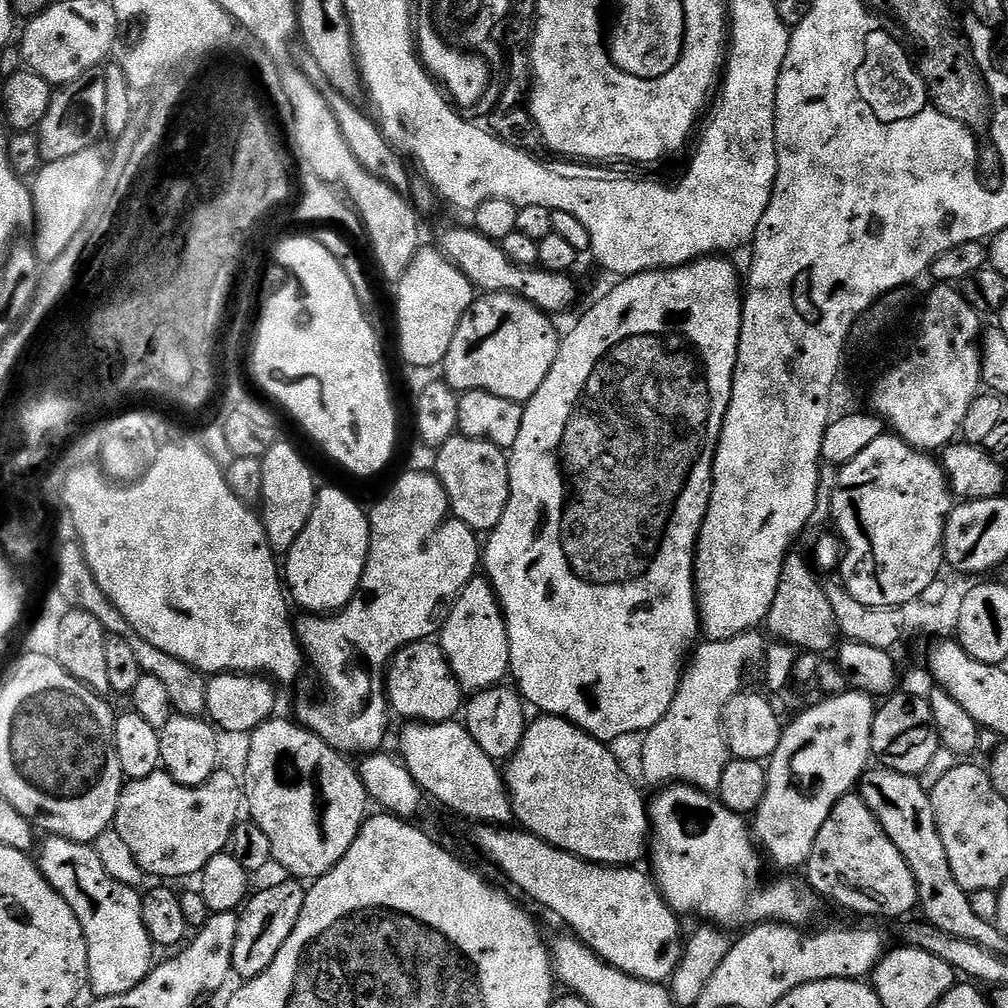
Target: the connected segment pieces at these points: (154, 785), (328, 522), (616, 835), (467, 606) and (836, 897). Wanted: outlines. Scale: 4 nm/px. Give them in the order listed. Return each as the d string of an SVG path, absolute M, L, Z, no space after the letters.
M157 770L150 774L150 778L128 780L121 787L114 827L118 834L122 834L126 847L133 852L134 859L137 860L138 866L142 866L145 874L149 877L161 876L164 879L161 881L172 882L168 880L180 880L183 876L199 877L206 862L210 862L210 858L229 847L232 832L241 819L242 784L237 773L235 776L232 772L217 770L205 784L191 788L174 782L168 772Z
M321 487L316 494L316 505L310 514L310 522L306 522L306 530L298 534L298 542L294 542L294 546L286 554L285 560L288 561L283 561L282 564L282 576L295 607L305 608L303 611L308 614L335 614L346 607L360 588L368 561L371 533L369 513L360 509L360 504L354 497L347 496L340 488Z
M547 714L541 715L539 717L541 720L534 719L527 725L527 728L524 731L524 737L521 740L521 744L518 746L517 750L513 755L510 757L510 759L507 761L508 765L508 772L507 768L506 771L503 773L504 777L504 783L508 785L508 797L512 799L512 815L514 817L515 823L519 825L521 829L525 832L533 832L538 838L542 838L544 841L546 841L548 844L554 845L556 848L561 848L563 852L569 852L570 854L574 854L578 858L582 858L583 860L588 860L592 864L607 864L609 866L636 866L639 865L641 862L640 859L645 859L646 853L649 851L650 848L650 808L649 805L646 803L644 804L644 796L642 793L640 793L641 785L637 783L635 784L634 781L631 780L630 777L628 777L628 772L626 769L623 768L622 765L620 765L620 760L618 757L615 756L614 753L611 752L609 745L605 743L605 741L602 740L595 740L592 736L589 736L588 733L583 732L581 728L578 727L576 724L571 724L568 720L564 720L561 718L561 716L549 716Z
M487 575L473 576L466 590L462 590L438 633L438 643L446 654L454 678L465 693L475 694L505 683L512 666L510 642L504 611L500 609L500 600Z
M859 794L844 796L834 806L834 810L830 810L830 818L822 822L822 830L818 830L818 838L814 838L814 850L810 850L807 872L808 884L813 888L809 889L817 897L825 896L826 899L833 900L852 912L861 912L864 916L904 916L918 904L916 879L910 866L906 866L902 854L894 846L894 842L890 842Z

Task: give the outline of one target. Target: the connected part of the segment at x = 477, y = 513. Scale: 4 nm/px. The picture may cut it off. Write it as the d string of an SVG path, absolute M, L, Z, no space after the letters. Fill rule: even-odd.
M457 434L435 449L434 456L434 475L446 490L451 515L455 519L457 516L476 534L487 534L496 529L510 502L509 453L485 440Z

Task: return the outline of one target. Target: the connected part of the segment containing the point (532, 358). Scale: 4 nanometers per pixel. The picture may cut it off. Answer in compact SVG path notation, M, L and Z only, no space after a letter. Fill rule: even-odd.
M489 292L480 297L473 299L472 311L458 326L454 342L450 342L450 350L442 365L443 379L460 394L470 390L486 390L490 394L498 394L498 398L510 398L525 405L530 398L534 398L534 394L538 394L538 386L546 382L546 374L550 374L558 358L561 333L556 333L552 325L553 317L549 313L540 311L522 296L510 292Z

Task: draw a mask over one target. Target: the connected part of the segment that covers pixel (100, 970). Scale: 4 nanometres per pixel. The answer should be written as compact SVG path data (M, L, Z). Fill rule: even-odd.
M49 835L48 840L39 845L38 863L40 872L50 882L50 886L61 898L66 902L66 906L70 906L70 910L74 910L74 914L78 918L78 922L82 926L82 934L88 943L88 983L87 987L92 988L93 997L103 998L105 996L113 996L114 994L126 994L126 990L134 990L134 986L138 986L138 982L145 980L151 974L154 967L154 959L152 960L152 952L154 953L154 945L151 938L146 934L146 926L142 922L142 896L137 889L126 886L122 882L114 882L114 878L110 878L110 874L106 874L106 869L102 867L102 861L98 858L95 847L92 844L79 844L76 840L67 840L61 836Z

